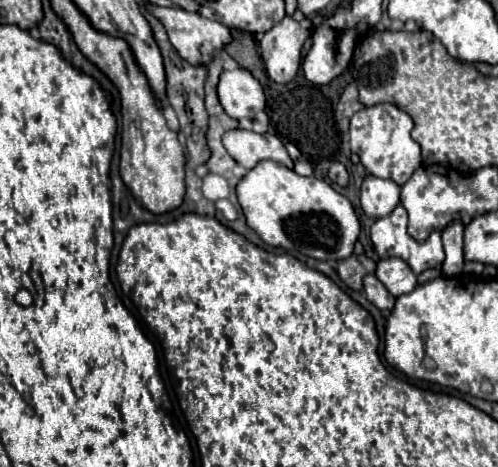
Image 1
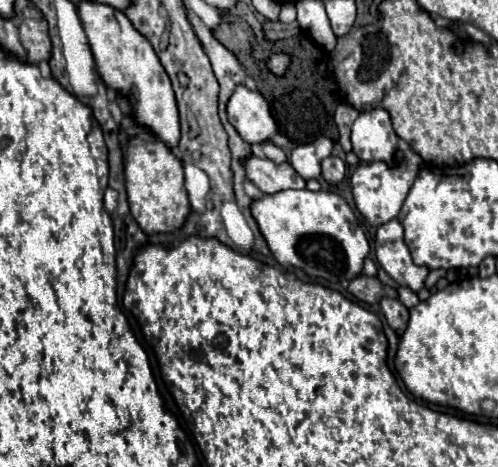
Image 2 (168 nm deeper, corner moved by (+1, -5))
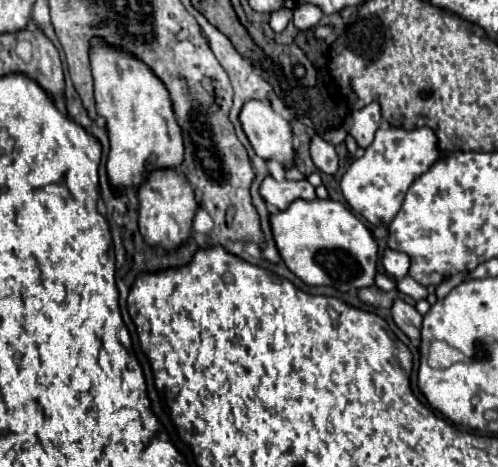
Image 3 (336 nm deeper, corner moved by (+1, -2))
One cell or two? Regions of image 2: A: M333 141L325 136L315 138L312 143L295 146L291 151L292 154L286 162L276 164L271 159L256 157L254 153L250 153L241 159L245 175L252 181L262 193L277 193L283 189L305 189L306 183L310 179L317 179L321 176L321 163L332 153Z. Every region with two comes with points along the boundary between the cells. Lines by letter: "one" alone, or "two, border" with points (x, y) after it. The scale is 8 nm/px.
A: two, border (287, 159), (296, 171), (306, 182)

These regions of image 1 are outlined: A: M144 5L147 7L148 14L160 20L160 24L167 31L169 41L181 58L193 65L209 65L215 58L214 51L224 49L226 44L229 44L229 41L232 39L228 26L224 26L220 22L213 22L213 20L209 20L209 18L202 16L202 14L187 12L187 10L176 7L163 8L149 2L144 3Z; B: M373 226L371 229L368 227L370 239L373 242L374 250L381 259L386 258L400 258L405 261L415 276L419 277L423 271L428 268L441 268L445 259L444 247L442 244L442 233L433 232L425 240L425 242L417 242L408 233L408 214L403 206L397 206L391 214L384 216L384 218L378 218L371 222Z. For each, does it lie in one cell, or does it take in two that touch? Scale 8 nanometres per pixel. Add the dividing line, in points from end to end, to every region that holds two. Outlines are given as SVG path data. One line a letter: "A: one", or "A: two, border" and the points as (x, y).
A: one
B: one

